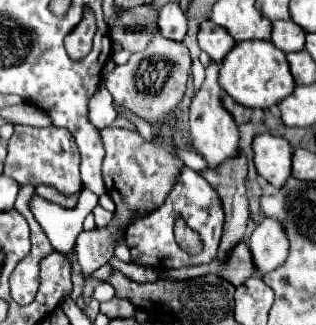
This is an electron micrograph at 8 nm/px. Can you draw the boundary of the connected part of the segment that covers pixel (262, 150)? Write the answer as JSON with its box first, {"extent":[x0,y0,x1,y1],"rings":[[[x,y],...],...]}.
{"extent":[253,133,291,187],"rings":[[[261,133],[253,139],[253,161],[257,173],[267,179],[273,187],[281,187],[287,177],[291,175],[291,145],[287,139],[271,135],[271,133]]]}

